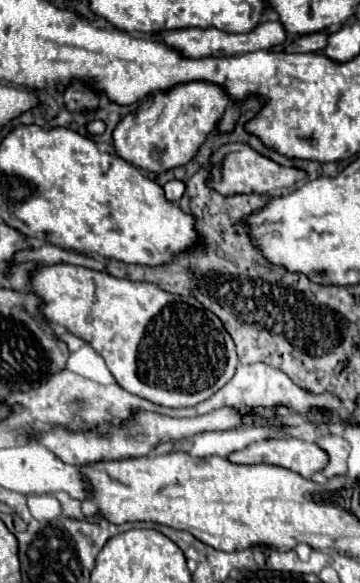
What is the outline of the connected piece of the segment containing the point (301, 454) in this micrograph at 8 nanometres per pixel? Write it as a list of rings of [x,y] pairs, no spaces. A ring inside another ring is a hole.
[[[262,440],[262,442],[254,442],[246,446],[240,452],[232,452],[228,460],[234,464],[274,464],[274,466],[282,466],[292,472],[298,472],[304,478],[312,478],[314,472],[320,472],[326,468],[328,454],[320,446],[302,442],[302,440]]]

